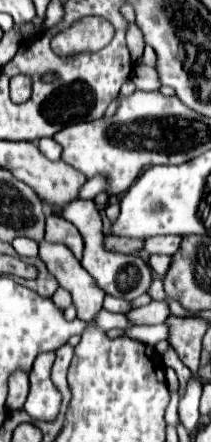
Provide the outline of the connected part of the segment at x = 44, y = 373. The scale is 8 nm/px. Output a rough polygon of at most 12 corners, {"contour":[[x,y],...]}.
{"contour":[[55,352],[39,354],[23,408],[37,420],[59,412],[61,394],[49,378]]}

